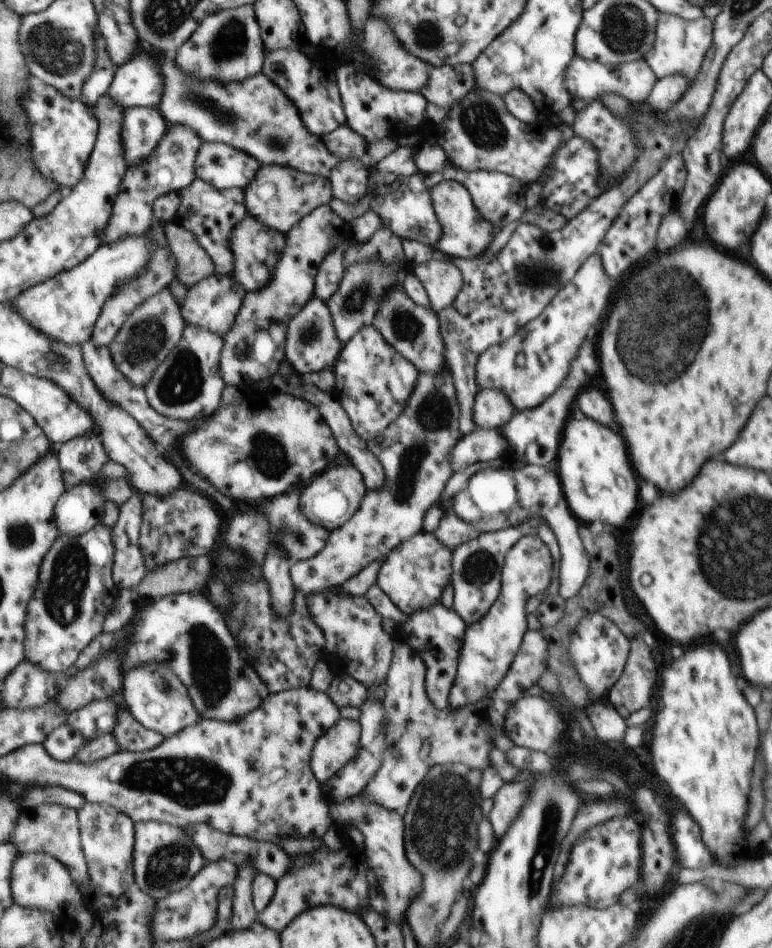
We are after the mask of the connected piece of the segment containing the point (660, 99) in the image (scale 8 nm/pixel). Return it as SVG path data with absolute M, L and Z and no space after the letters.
M682 74L658 79L647 101L653 102L656 110L665 112L666 109L673 107L678 103L678 100L681 100L684 92L687 92L689 84L690 82Z

